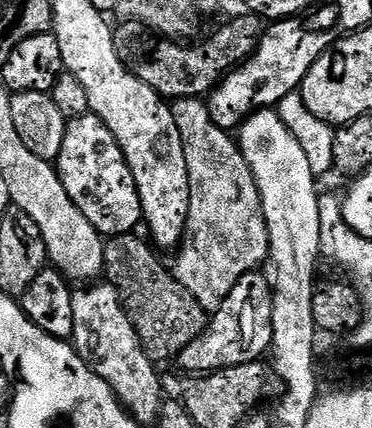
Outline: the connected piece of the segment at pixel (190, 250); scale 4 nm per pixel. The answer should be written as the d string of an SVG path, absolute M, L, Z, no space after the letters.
M180 97L172 100L170 106L177 131L181 131L181 147L185 147L185 167L189 171L191 188L187 238L174 254L173 272L181 287L185 287L189 295L201 303L207 314L214 315L237 281L246 273L256 272L259 264L268 260L271 251L269 231L253 171L249 171L249 163L245 163L245 155L239 150L236 138L213 123L208 102L198 97Z

